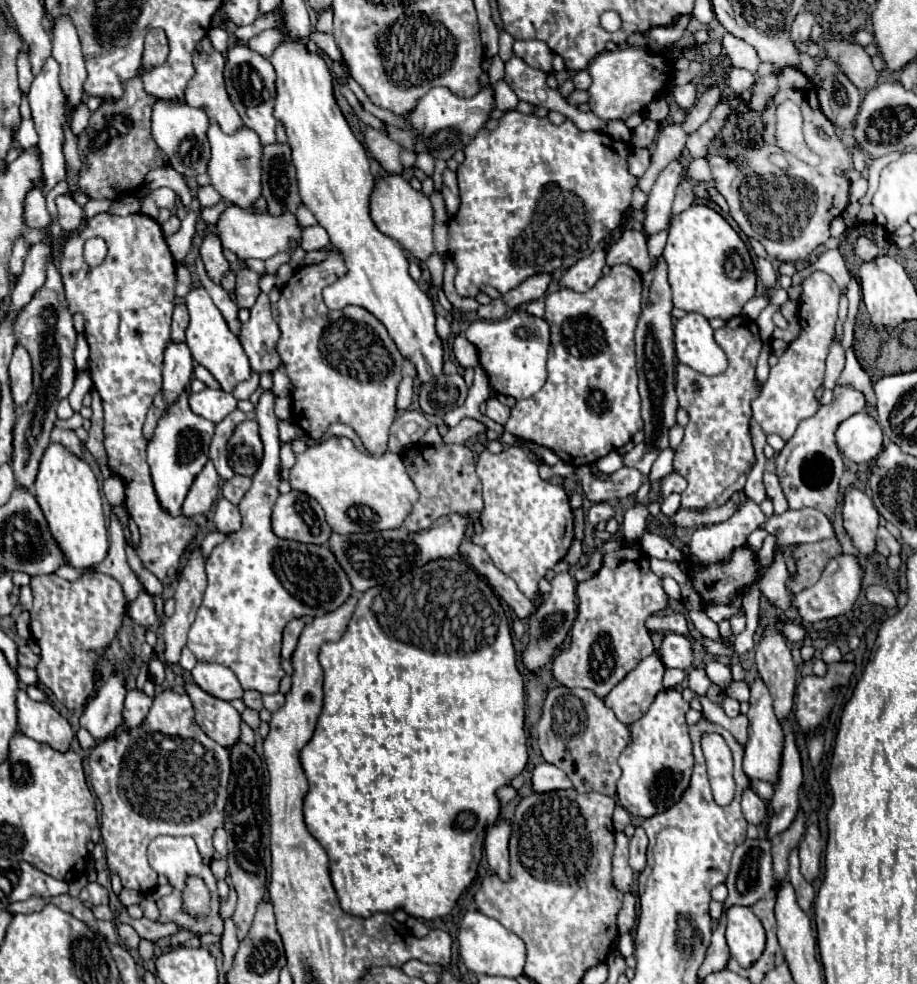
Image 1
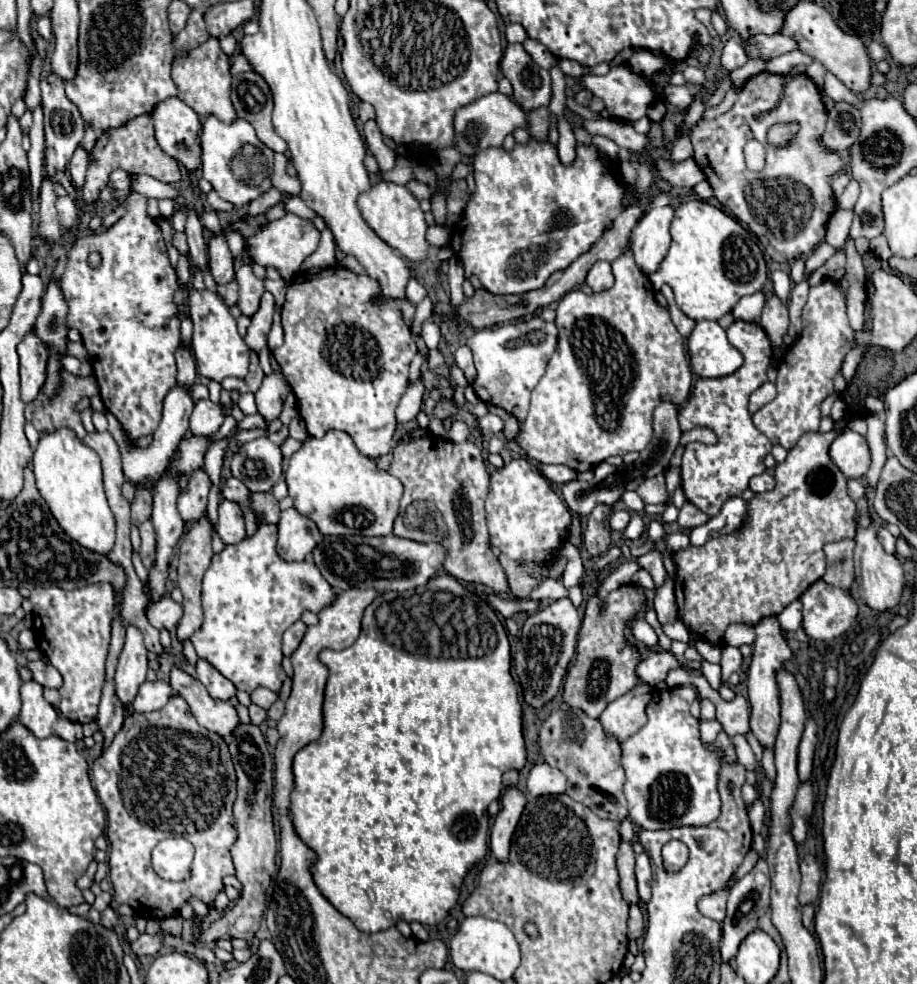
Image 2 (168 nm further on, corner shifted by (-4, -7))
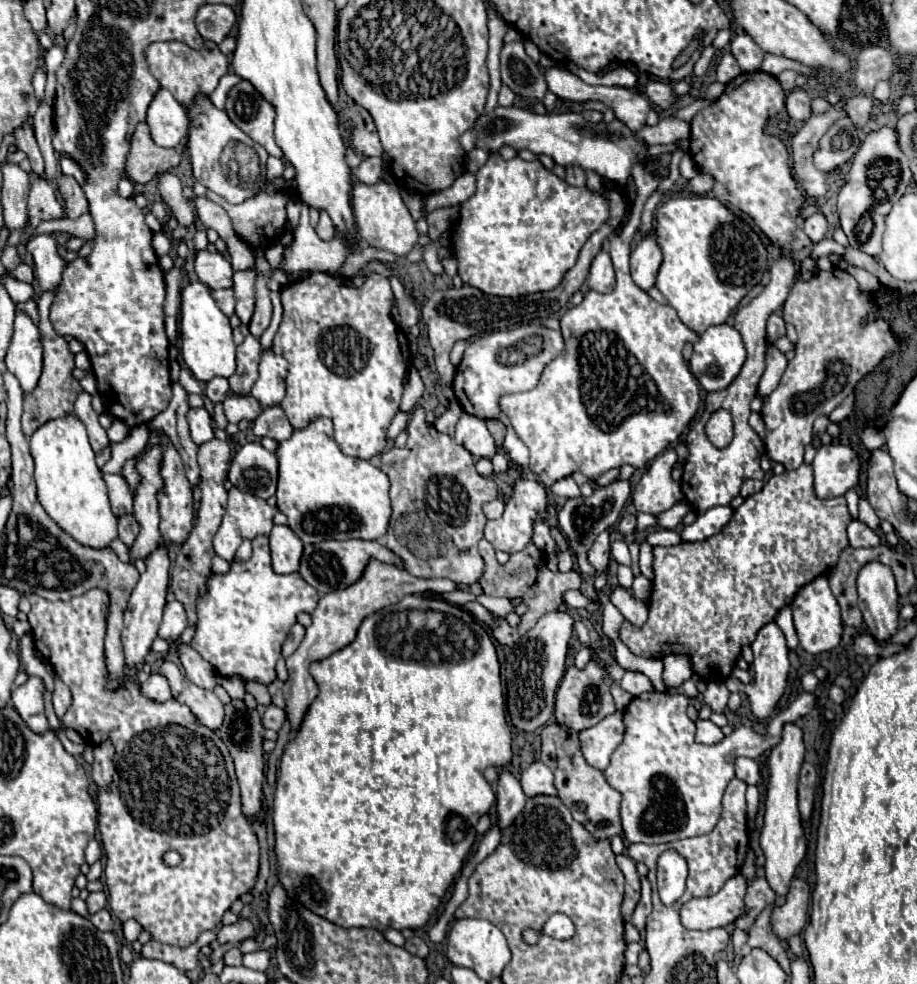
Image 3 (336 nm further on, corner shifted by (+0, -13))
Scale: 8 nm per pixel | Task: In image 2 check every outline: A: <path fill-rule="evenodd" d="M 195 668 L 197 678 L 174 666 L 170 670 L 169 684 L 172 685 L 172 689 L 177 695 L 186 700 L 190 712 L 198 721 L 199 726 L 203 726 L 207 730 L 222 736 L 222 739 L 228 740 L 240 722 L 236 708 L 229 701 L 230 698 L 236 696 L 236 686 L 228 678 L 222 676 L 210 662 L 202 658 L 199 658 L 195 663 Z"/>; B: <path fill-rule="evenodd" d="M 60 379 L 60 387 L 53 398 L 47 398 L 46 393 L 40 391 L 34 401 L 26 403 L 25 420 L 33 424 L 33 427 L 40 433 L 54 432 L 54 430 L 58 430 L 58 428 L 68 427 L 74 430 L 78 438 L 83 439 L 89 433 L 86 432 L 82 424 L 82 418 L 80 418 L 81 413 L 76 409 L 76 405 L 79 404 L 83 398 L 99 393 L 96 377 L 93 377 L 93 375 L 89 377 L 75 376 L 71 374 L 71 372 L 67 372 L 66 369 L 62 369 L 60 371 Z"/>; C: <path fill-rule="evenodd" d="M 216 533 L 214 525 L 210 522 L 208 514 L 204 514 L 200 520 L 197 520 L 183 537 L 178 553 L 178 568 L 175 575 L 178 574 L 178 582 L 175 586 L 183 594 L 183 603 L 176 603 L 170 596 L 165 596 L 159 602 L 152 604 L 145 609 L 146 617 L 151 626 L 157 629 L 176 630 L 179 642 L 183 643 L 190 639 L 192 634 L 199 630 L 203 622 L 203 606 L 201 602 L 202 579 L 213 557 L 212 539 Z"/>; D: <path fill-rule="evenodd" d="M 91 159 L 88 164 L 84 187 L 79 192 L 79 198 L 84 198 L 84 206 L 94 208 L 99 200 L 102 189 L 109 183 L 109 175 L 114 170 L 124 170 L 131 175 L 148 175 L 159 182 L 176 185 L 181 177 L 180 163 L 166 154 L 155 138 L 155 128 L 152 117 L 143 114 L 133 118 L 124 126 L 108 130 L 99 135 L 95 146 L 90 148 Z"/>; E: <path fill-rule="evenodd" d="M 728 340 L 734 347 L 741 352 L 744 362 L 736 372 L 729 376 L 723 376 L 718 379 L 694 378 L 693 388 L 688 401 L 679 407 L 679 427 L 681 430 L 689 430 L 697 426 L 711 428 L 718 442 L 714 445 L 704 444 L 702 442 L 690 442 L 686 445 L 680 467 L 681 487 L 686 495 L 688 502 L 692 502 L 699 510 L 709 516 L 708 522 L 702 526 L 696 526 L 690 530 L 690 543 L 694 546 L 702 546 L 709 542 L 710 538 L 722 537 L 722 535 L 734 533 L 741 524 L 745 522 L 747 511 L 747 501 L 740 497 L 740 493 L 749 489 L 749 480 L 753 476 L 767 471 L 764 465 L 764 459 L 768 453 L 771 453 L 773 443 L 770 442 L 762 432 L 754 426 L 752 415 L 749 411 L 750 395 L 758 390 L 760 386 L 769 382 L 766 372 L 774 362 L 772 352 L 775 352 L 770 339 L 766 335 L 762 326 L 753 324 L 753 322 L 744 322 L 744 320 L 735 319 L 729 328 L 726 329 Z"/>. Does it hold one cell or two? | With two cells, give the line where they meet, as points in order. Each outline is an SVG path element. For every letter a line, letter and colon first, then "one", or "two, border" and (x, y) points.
A: two, border (197, 678), (212, 697), (228, 701)
B: one
C: two, border (183, 603), (183, 613), (177, 623), (176, 630)
D: one
E: two, border (739, 496), (731, 496), (716, 514), (709, 517)

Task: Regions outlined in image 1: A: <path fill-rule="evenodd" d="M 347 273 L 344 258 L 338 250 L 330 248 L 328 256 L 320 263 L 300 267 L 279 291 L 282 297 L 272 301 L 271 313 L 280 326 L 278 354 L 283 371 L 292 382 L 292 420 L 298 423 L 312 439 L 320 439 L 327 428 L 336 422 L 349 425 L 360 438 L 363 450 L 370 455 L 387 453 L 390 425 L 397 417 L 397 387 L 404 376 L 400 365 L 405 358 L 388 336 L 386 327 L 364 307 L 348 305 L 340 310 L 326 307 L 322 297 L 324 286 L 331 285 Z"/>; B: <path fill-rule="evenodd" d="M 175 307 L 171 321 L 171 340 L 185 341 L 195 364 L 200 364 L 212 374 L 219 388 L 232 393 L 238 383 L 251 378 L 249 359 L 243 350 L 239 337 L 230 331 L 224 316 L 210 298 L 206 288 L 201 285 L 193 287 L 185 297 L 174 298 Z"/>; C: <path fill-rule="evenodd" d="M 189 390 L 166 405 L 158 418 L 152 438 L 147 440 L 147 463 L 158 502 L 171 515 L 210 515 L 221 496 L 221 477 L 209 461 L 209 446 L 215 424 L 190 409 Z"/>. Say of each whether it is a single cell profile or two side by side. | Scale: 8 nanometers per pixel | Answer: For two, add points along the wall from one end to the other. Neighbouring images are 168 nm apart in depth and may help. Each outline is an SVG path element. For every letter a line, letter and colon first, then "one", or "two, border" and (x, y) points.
A: one
B: two, border (185, 298), (184, 304), (188, 312), (188, 324), (184, 332), (185, 340)
C: two, border (208, 459), (191, 482), (181, 505), (182, 513)

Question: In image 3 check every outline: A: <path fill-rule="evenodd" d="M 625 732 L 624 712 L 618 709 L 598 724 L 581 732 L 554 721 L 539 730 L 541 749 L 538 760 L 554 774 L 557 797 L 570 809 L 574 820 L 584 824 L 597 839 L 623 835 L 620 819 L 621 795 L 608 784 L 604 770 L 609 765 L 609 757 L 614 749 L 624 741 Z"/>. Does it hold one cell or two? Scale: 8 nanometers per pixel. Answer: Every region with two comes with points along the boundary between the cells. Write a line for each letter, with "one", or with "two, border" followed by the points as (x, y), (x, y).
A: two, border (579, 732), (578, 736), (583, 757), (591, 765), (603, 771)

